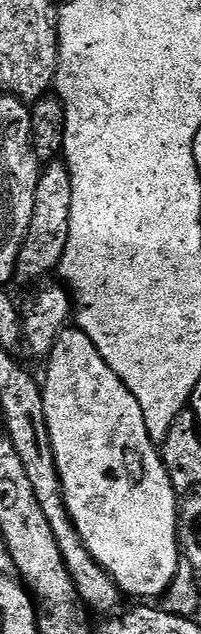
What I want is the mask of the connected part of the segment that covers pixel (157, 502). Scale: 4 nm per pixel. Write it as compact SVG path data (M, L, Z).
M80 328L62 330L47 362L49 371L43 377L45 415L71 520L93 559L112 576L122 595L137 598L133 600L160 599L173 585L177 562L183 557L177 541L179 495L147 432L143 408Z

